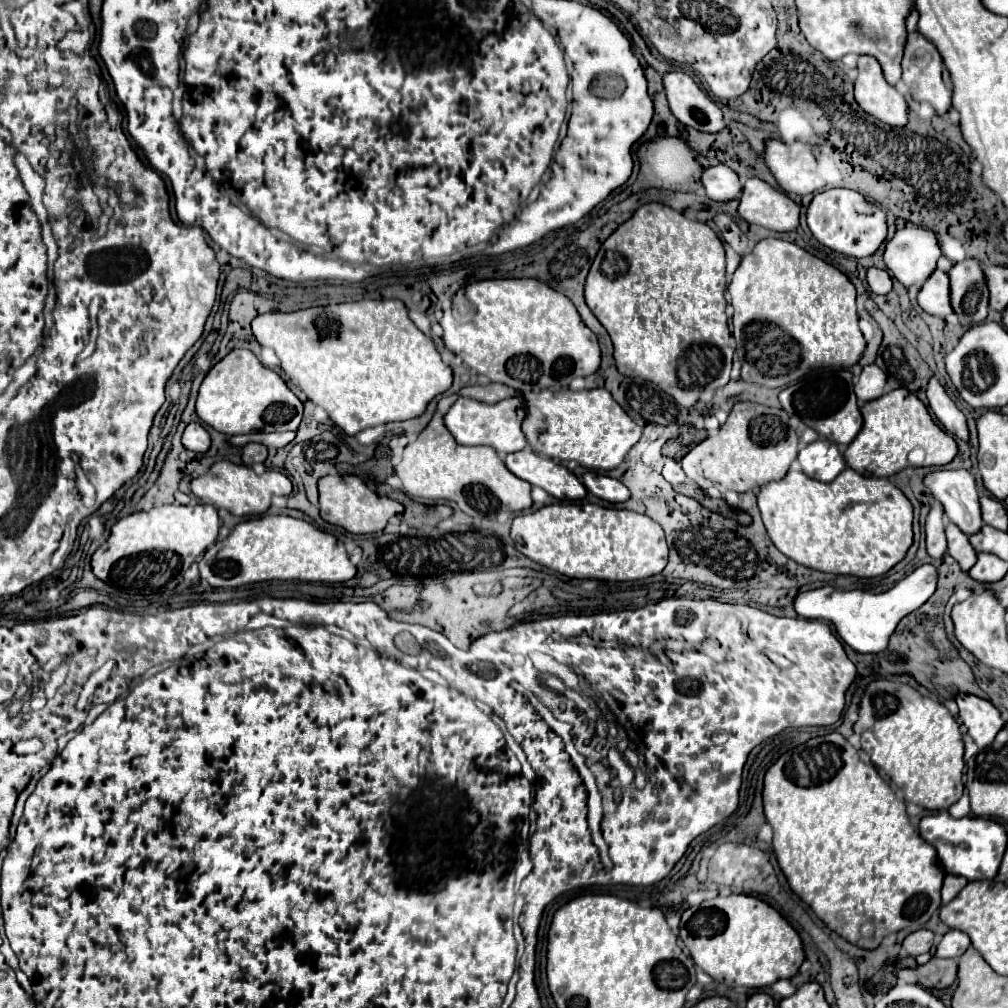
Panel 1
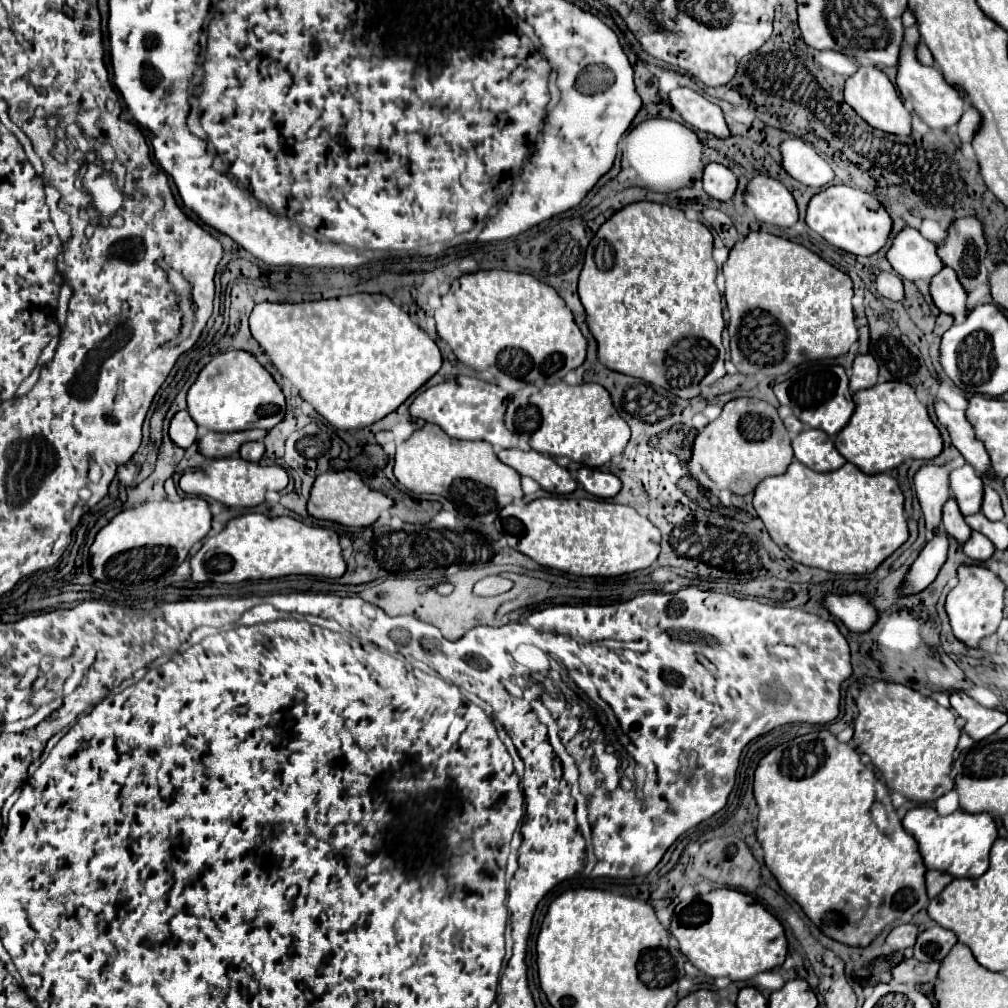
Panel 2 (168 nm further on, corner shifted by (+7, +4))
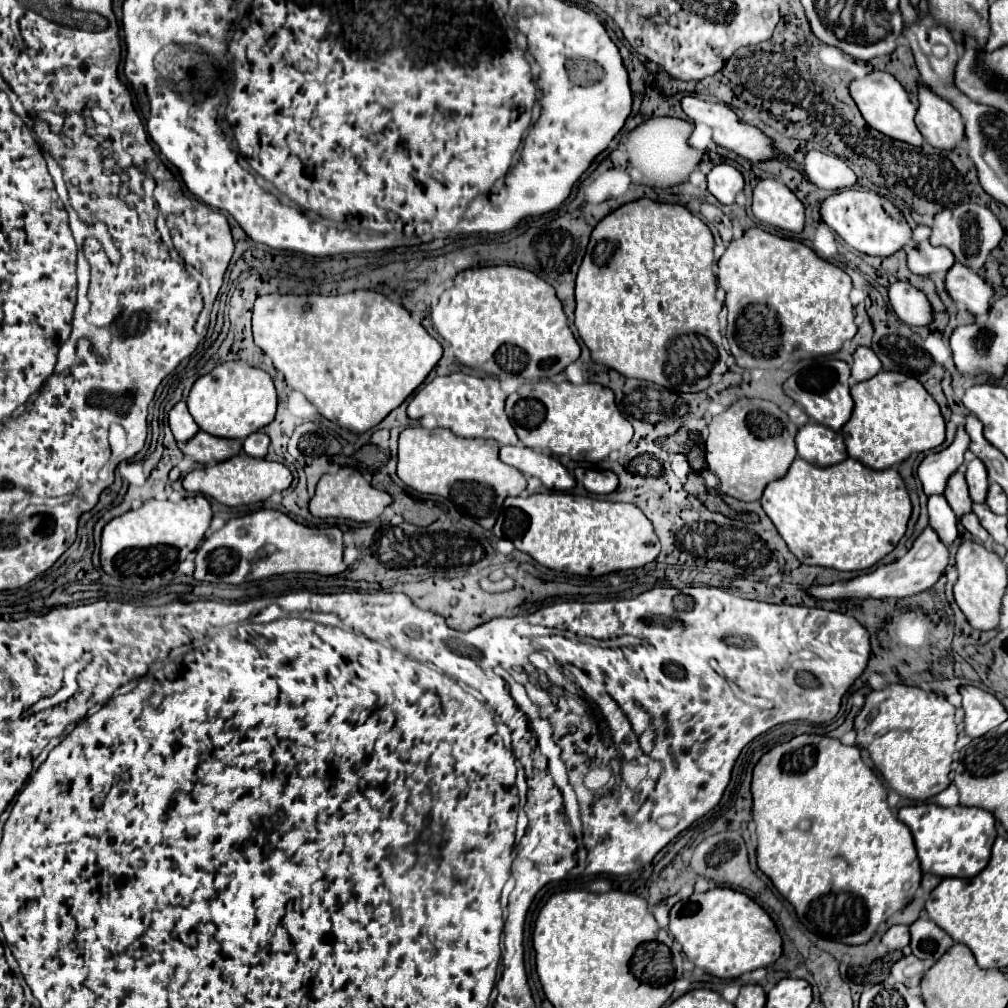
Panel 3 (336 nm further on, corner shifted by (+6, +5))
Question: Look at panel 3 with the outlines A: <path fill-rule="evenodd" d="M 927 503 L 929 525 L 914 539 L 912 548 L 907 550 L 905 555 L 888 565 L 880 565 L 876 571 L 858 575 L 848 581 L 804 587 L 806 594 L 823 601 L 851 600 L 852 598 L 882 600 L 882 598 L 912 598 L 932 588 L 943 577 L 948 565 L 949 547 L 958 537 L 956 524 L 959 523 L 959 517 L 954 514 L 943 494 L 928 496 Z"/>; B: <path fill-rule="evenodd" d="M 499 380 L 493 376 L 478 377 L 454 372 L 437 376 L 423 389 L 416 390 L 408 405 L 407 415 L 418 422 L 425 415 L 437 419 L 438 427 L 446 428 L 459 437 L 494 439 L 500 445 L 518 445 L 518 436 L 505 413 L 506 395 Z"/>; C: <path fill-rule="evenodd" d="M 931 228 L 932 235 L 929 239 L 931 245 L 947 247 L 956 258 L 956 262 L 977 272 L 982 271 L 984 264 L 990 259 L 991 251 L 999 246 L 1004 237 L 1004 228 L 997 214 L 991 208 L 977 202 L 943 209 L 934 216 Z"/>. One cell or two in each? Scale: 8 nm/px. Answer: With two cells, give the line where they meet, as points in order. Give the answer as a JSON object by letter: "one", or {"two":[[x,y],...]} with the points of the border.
{"A":{"two":[[929,523],[941,540],[949,546]]},"B":"one","C":"one"}

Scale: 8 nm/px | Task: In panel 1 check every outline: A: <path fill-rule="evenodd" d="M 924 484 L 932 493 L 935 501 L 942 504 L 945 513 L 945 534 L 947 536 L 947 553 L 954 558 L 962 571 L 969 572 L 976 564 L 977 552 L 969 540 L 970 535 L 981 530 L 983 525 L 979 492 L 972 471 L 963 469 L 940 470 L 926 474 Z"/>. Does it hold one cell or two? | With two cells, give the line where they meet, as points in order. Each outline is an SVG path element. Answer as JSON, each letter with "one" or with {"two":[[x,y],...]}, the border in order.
{"A":{"two":[[946,523],[950,521],[955,523],[968,537]]}}

